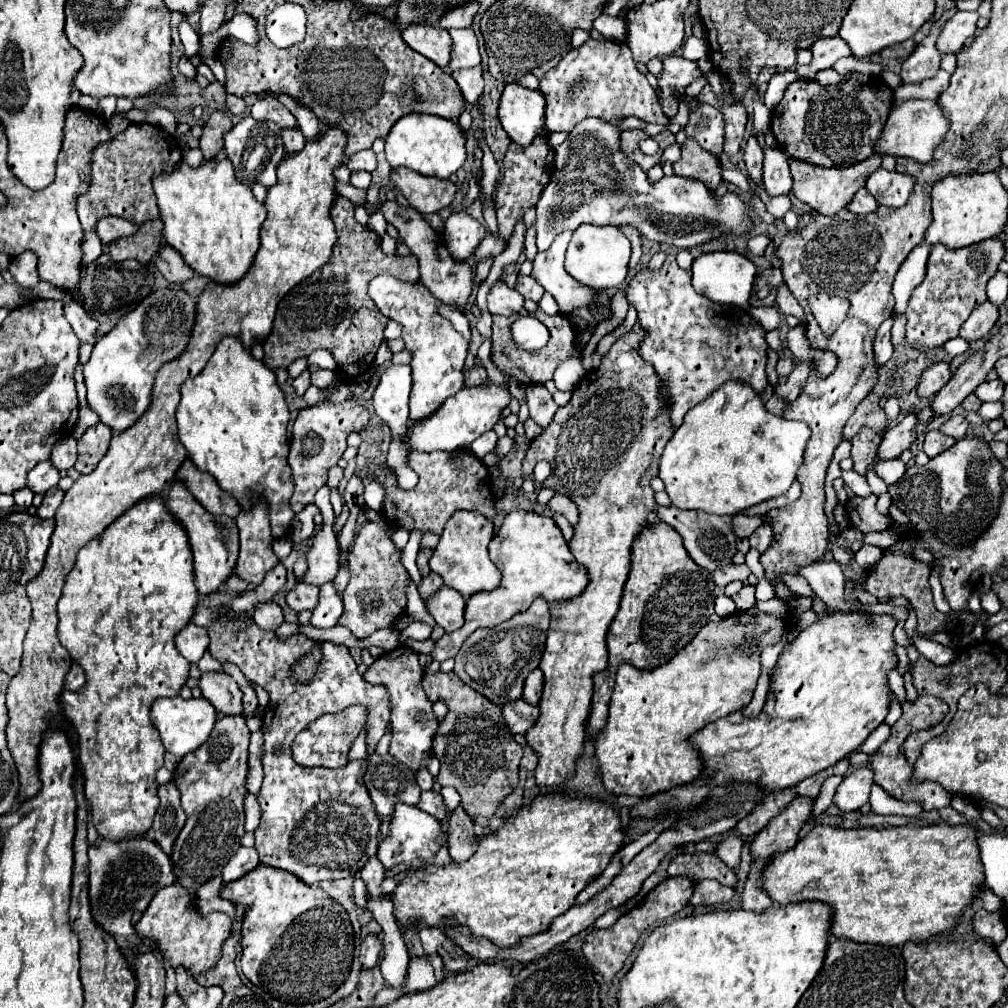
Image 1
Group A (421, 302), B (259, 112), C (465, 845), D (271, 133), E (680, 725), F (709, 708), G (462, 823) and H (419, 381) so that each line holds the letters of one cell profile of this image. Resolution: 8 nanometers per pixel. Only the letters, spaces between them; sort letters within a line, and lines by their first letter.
A H
B
C G
D
E F

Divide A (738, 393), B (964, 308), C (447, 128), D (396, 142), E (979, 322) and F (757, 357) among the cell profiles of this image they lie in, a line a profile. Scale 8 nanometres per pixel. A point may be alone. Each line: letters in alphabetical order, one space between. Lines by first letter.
A
B
C D
E
F

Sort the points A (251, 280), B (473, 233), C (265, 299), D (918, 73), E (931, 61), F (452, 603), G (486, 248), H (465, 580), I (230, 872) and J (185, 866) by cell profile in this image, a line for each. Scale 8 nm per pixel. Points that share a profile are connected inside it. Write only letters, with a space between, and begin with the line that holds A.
A C
B
D E
F
G
H
I
J

